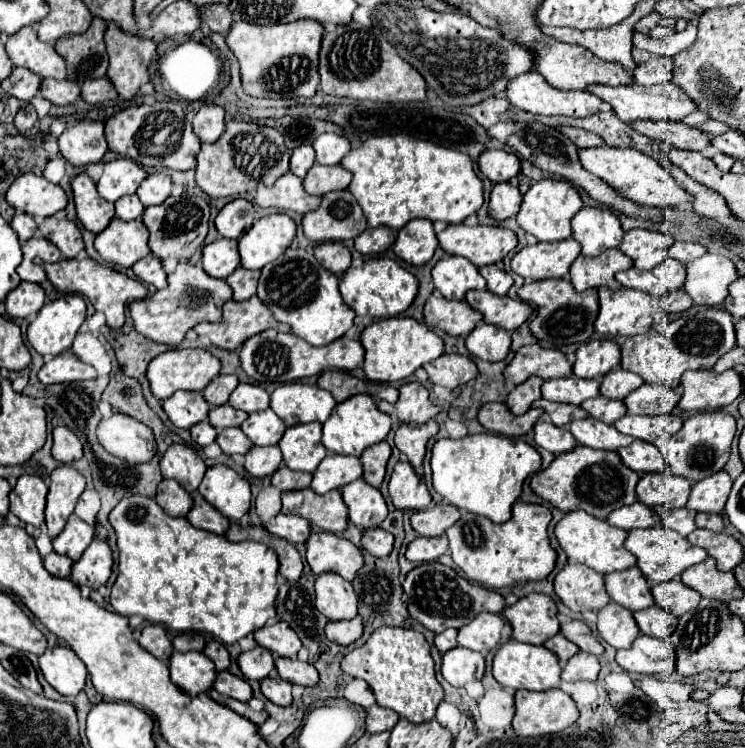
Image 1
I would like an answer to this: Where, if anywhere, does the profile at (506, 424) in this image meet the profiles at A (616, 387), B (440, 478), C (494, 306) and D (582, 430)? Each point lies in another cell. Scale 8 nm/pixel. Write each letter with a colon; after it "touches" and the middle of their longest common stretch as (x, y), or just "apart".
A: apart
B: touches (503, 435)
C: apart
D: apart

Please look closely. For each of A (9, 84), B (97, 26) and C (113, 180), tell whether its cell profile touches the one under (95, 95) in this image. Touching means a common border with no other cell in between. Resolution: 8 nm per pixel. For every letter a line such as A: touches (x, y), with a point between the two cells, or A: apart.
A: apart
B: touches (93, 78)
C: apart

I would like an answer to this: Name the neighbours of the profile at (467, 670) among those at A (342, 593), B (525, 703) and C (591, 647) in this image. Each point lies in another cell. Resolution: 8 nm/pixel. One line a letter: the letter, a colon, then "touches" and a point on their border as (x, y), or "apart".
A: apart
B: apart
C: apart

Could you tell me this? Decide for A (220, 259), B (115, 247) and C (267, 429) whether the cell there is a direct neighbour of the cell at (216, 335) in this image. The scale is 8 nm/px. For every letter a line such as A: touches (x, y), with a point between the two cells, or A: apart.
A: apart
B: apart
C: apart

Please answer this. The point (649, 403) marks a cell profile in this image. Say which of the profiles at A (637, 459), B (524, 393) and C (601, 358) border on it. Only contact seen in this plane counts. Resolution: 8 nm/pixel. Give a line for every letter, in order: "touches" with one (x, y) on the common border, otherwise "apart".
A: apart
B: apart
C: apart

